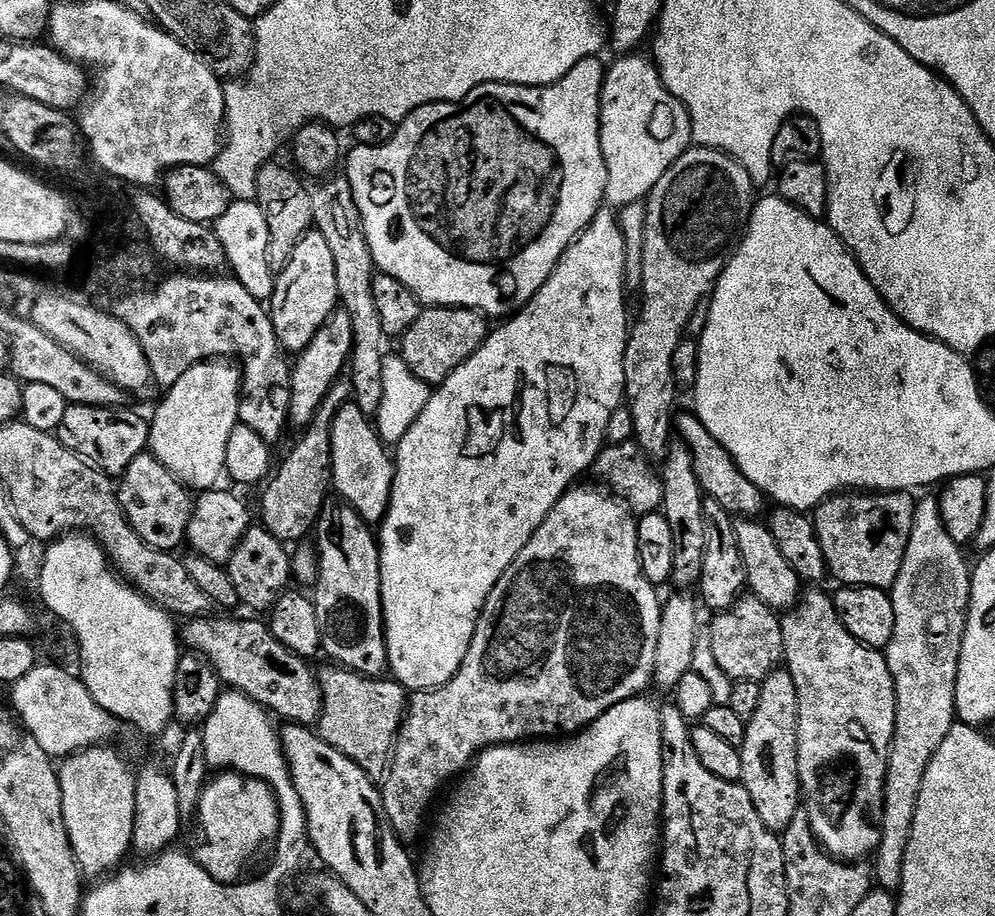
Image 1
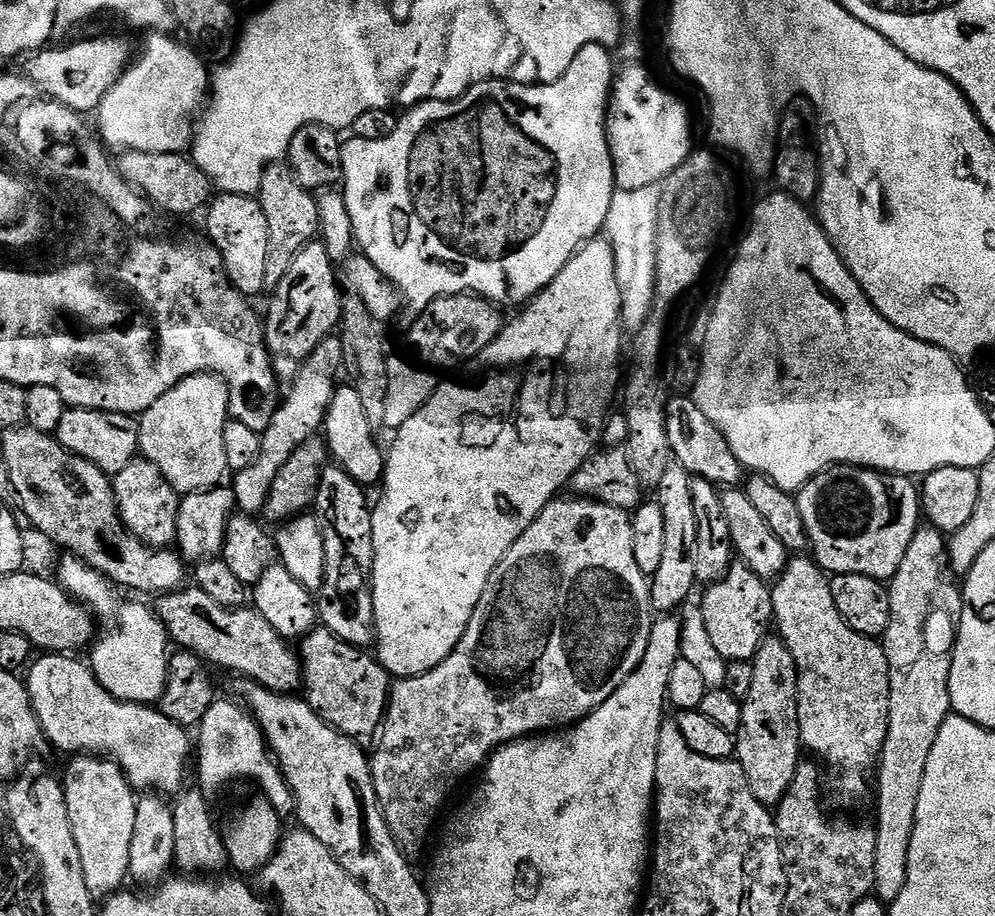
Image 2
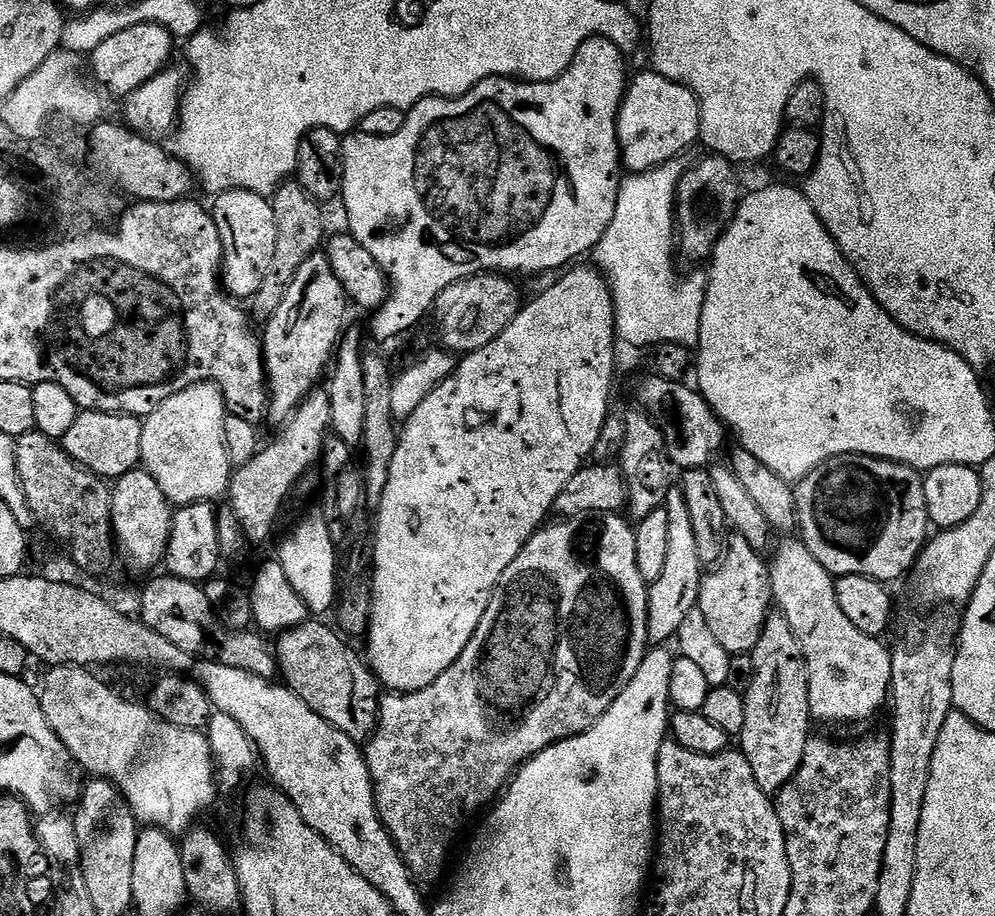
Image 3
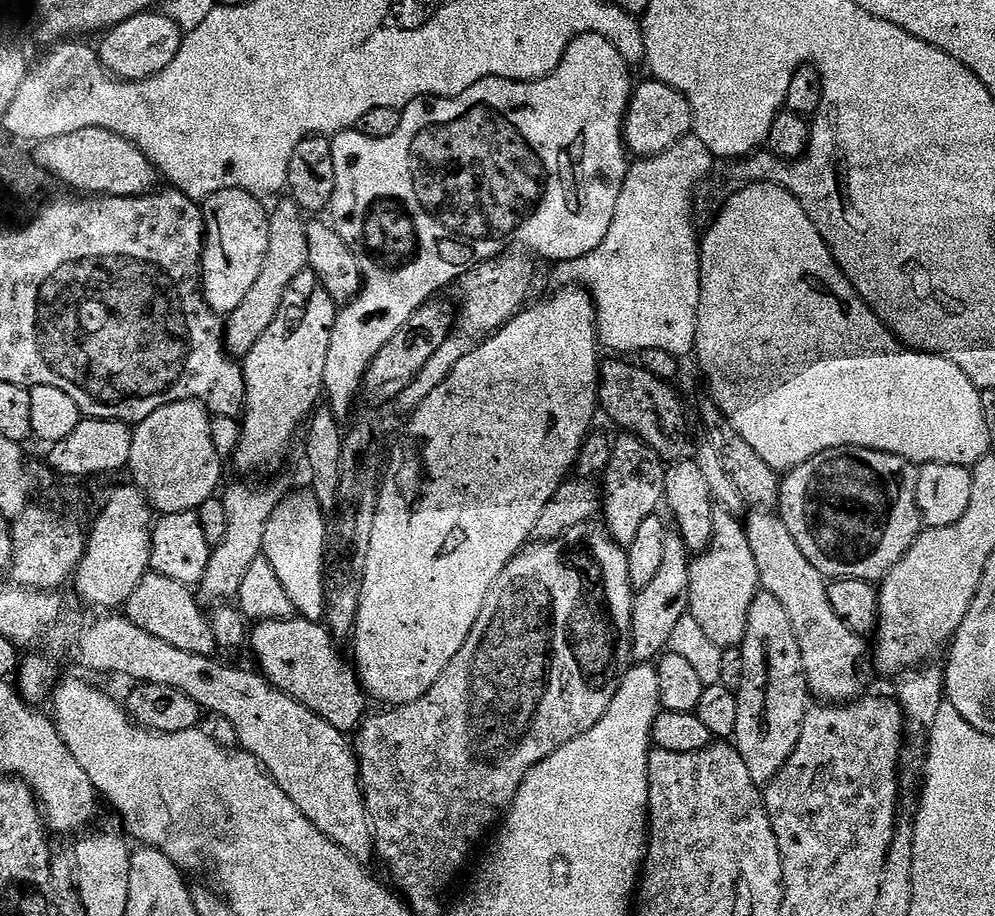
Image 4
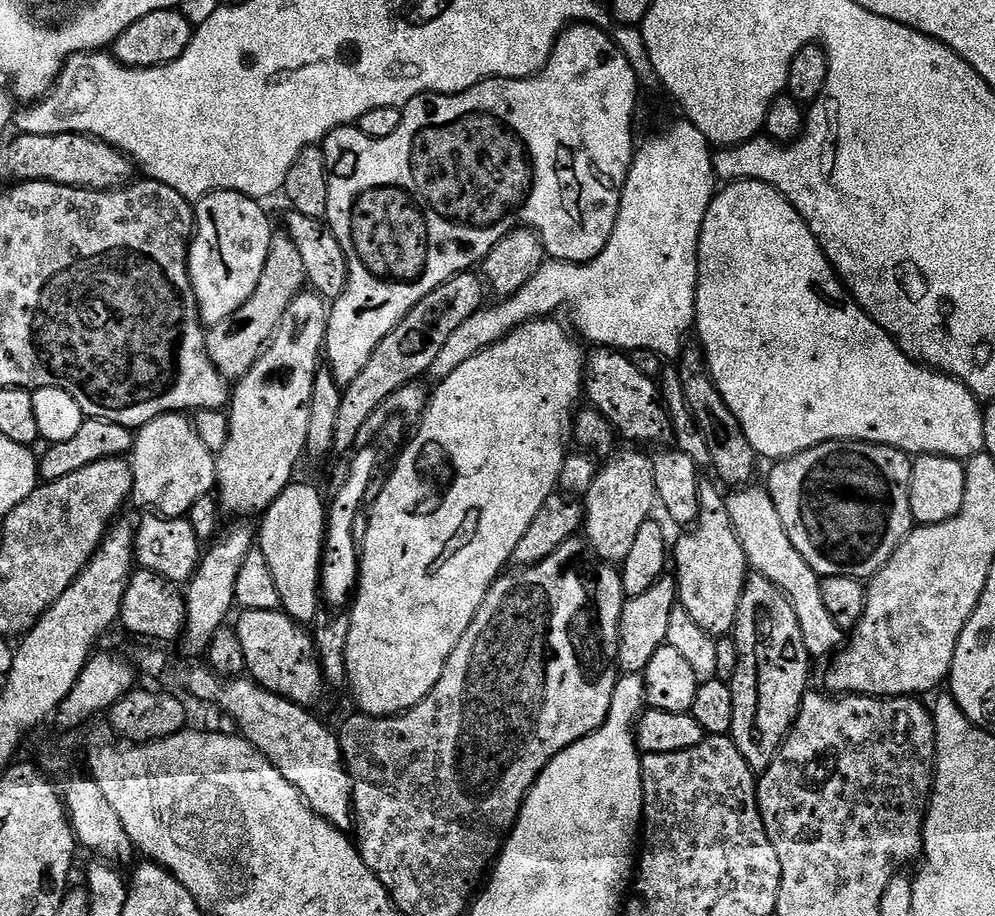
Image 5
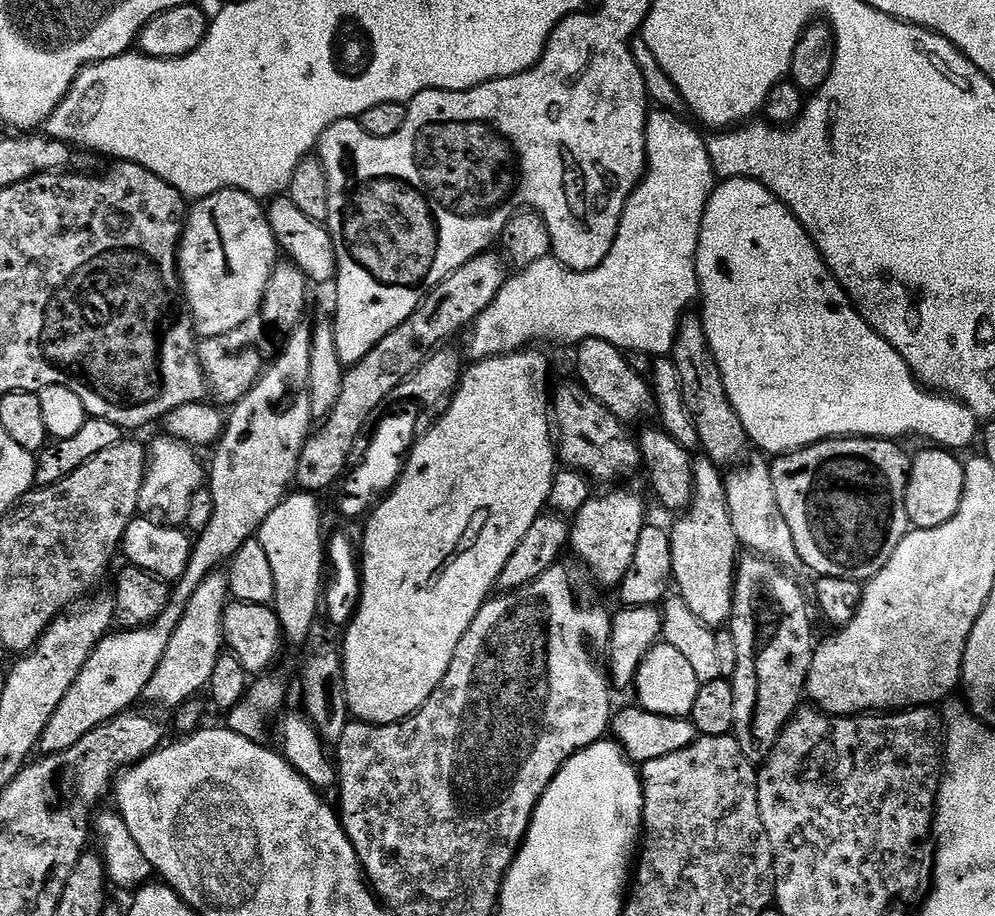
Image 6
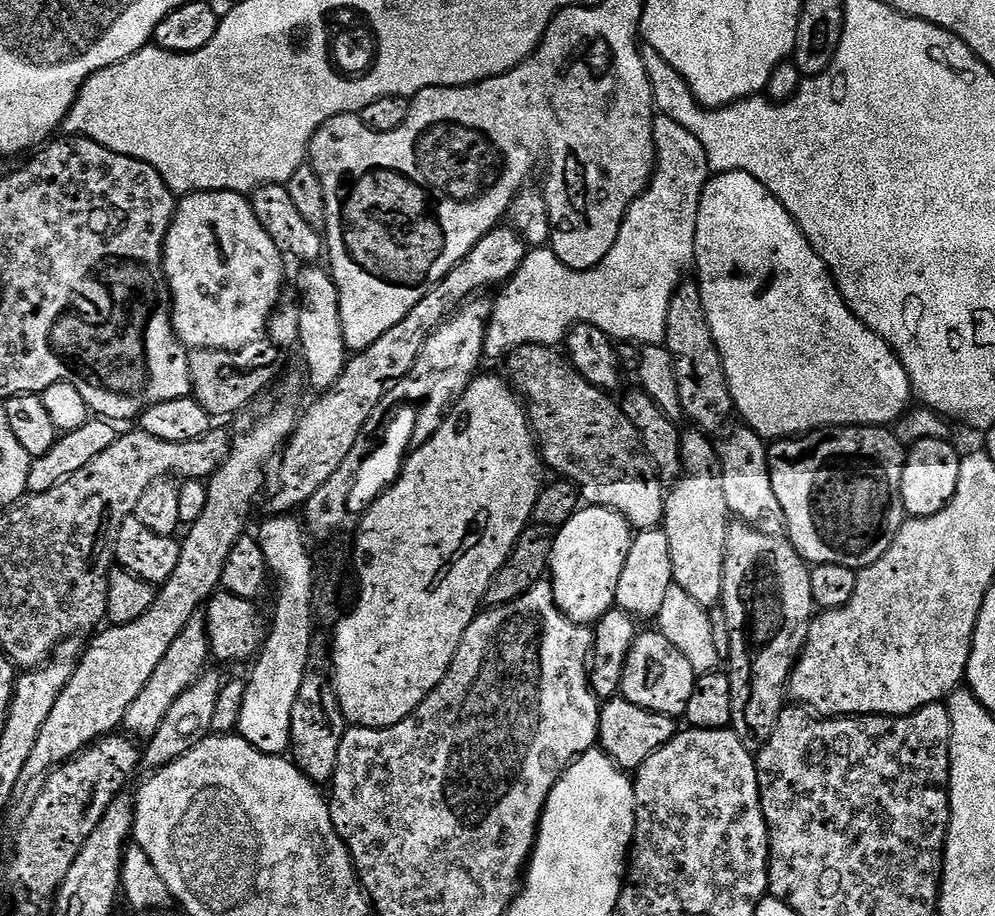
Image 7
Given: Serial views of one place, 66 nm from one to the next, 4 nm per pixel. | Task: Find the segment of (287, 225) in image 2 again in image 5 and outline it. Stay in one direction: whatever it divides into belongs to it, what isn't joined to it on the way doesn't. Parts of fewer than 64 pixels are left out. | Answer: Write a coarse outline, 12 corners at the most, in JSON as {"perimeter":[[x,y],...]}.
{"perimeter":[[273,231],[254,294],[211,325],[206,350],[225,380],[258,362],[306,265],[287,231]]}

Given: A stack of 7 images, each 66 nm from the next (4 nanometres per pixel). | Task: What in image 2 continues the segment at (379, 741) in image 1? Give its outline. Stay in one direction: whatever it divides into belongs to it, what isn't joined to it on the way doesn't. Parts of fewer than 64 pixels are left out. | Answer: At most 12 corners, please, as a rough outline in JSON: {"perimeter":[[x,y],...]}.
{"perimeter":[[320,626],[302,641],[302,692],[353,742],[381,731],[390,677]]}

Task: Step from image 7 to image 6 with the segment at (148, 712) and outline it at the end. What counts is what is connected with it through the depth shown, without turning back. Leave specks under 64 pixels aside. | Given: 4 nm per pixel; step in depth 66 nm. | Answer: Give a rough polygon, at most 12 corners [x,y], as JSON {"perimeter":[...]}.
{"perimeter":[[228,578],[190,594],[143,699],[179,709],[225,651]]}

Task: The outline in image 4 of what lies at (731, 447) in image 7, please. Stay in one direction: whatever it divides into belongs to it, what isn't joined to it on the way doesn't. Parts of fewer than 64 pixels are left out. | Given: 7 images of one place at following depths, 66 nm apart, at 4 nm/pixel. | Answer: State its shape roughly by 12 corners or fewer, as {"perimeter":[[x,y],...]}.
{"perimeter":[[779,515],[744,524],[760,587],[778,598],[809,693],[861,695],[865,641]]}

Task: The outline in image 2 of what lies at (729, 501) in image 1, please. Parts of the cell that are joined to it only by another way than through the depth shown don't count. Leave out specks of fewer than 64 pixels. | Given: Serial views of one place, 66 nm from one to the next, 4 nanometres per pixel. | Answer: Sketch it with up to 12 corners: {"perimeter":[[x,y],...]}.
{"perimeter":[[691,395],[664,417],[675,463],[724,490],[745,483],[722,430]]}

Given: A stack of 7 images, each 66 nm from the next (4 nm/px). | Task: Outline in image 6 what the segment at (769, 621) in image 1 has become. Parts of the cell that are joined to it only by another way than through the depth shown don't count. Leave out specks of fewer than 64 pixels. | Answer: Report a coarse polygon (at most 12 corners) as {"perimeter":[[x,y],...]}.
{"perimeter":[[692,462],[670,528],[675,591],[707,628],[732,618],[738,541],[725,473]]}

